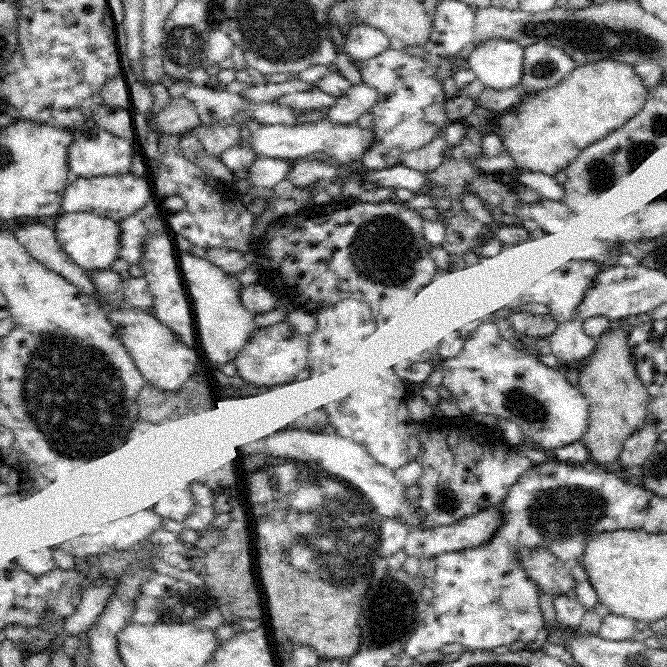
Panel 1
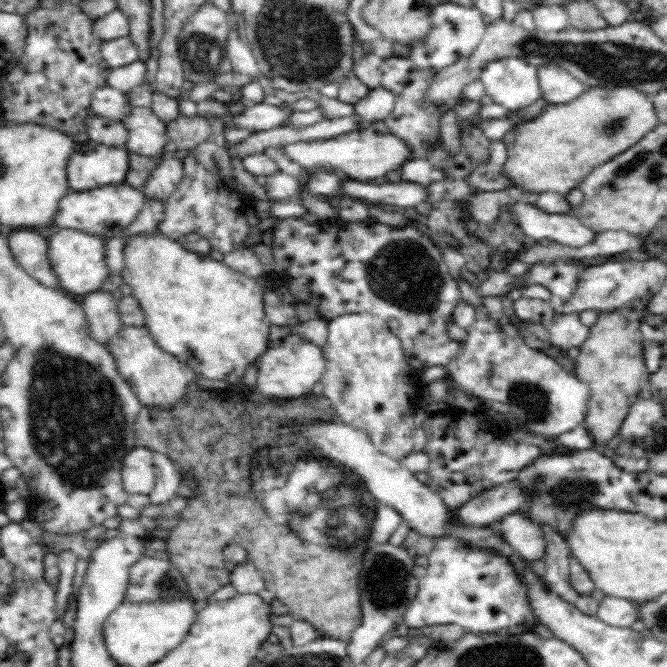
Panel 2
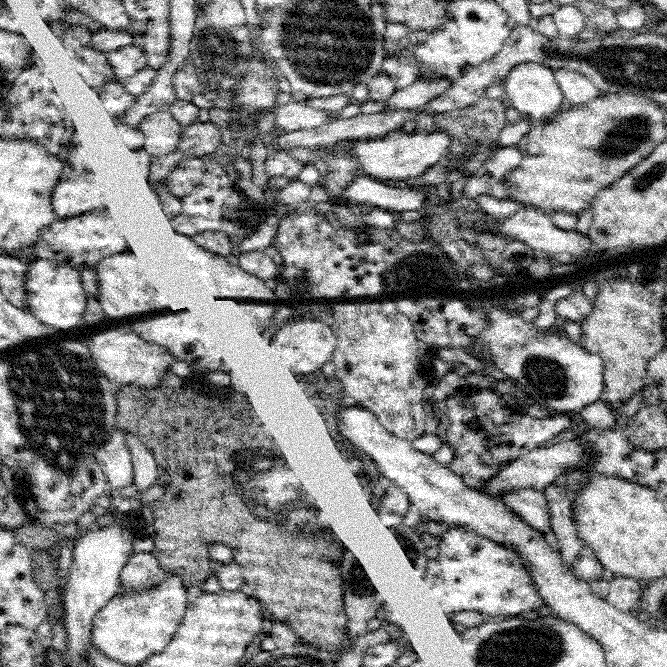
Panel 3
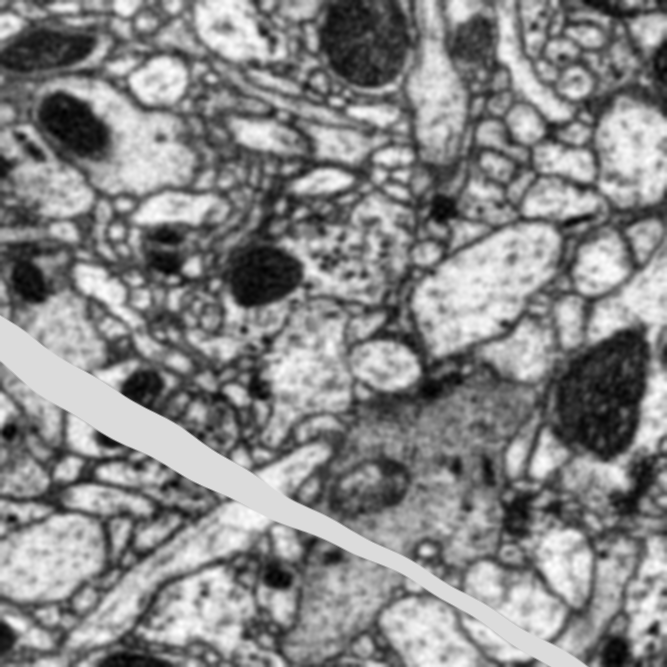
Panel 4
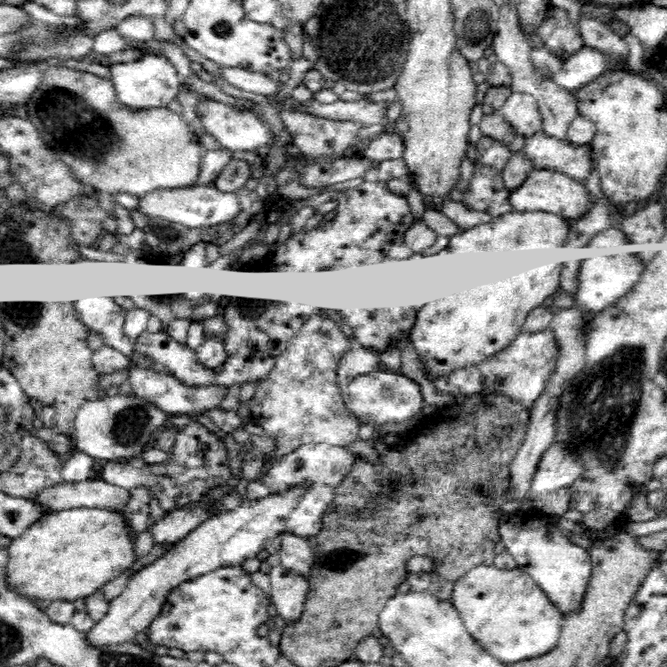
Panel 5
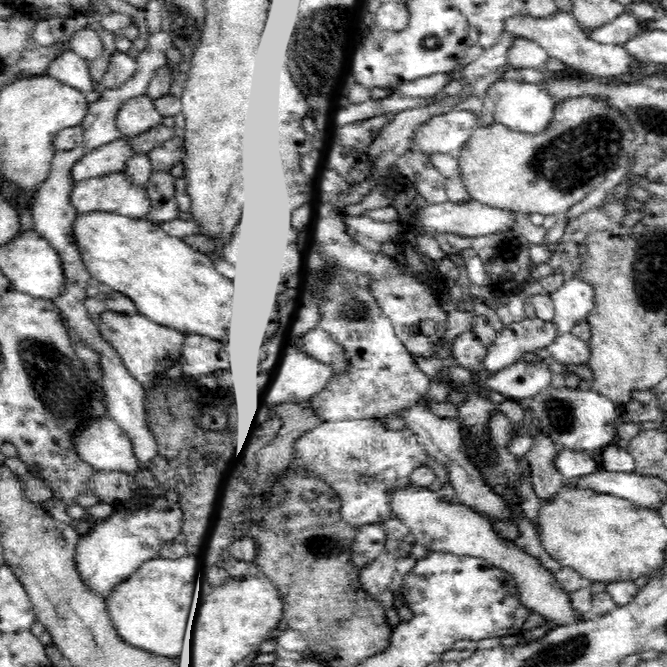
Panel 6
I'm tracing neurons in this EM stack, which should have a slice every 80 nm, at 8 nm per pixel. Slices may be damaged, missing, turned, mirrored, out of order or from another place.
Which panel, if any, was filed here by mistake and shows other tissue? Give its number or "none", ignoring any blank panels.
none

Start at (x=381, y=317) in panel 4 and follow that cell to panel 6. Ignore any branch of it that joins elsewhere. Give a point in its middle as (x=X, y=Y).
(x=316, y=342)

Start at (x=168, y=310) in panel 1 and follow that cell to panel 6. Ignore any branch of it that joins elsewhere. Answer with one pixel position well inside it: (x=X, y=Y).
(x=173, y=286)

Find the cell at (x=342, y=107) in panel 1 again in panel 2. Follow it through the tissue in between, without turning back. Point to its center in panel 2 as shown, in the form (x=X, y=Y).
(x=377, y=105)

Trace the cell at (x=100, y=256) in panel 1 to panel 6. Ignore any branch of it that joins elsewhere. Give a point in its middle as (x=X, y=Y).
(x=33, y=266)

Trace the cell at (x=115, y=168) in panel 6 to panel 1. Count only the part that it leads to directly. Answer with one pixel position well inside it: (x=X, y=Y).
(x=96, y=153)

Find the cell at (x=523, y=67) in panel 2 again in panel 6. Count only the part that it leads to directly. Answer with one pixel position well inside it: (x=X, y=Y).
(x=525, y=107)

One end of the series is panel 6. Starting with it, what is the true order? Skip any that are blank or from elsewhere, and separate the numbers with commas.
6, 5, 4, 3, 2, 1

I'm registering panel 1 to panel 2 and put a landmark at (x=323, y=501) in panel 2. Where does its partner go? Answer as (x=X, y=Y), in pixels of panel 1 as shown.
(x=320, y=524)

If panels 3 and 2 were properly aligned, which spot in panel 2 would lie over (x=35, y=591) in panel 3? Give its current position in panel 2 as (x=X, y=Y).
(x=46, y=591)

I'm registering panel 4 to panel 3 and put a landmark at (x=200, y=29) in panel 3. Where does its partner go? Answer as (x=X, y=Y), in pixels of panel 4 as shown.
(x=485, y=25)

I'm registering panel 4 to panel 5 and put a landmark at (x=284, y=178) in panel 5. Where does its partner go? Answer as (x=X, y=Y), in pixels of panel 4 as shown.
(x=289, y=180)

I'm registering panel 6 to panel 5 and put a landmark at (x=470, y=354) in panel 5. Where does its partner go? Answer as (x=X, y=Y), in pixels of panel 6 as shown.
(x=195, y=333)

